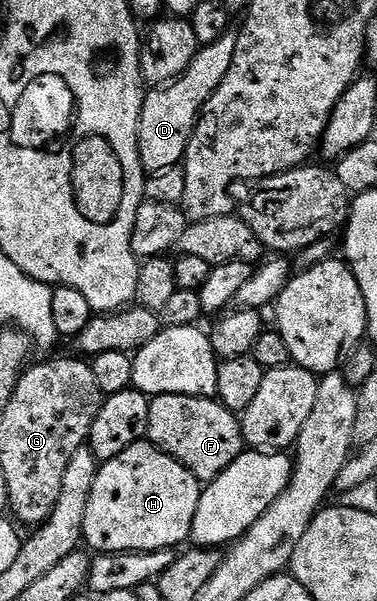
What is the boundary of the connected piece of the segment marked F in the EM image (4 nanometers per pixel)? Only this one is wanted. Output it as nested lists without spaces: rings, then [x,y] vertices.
[[[163,394],[150,399],[151,418],[147,418],[148,443],[160,452],[175,458],[195,478],[208,482],[219,478],[235,458],[246,451],[241,421],[238,413],[227,410],[220,400],[207,396],[184,396],[183,394]]]

